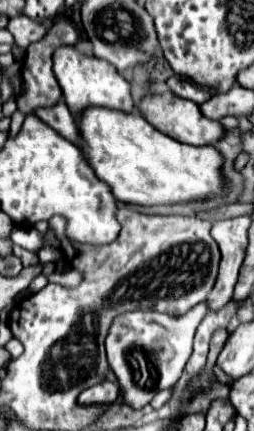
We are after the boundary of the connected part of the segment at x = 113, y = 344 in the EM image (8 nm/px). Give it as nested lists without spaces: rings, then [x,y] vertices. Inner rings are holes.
[[[205,303],[195,305],[189,313],[181,317],[171,317],[165,313],[147,313],[147,311],[133,311],[119,315],[107,335],[107,359],[113,367],[117,383],[123,391],[123,405],[131,409],[143,409],[151,403],[157,391],[173,387],[183,367],[191,355],[193,335],[201,319],[209,307]]]

